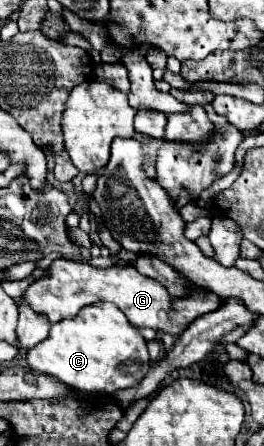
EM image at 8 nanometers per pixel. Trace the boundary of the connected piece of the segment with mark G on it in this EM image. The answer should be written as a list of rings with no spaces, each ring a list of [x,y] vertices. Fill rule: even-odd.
[[[66,259],[54,261],[50,267],[50,275],[30,285],[22,299],[34,311],[46,313],[50,323],[76,317],[80,307],[86,307],[86,303],[108,301],[120,307],[120,311],[134,327],[150,327],[154,331],[170,335],[180,335],[194,319],[216,311],[226,301],[202,287],[192,287],[192,295],[184,295],[184,299],[172,299],[168,291],[160,283],[156,283],[156,279],[148,279],[146,275],[138,273],[134,265],[112,265],[108,269],[98,269],[88,263],[74,263]]]

